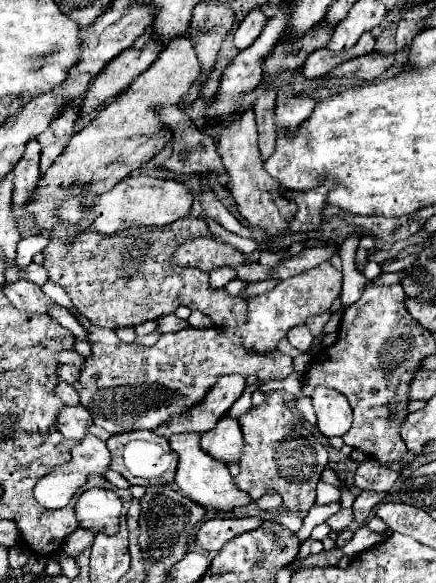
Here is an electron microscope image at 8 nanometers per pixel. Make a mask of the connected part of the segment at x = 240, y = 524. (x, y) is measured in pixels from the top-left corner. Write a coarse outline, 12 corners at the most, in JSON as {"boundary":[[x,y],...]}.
{"boundary":[[261,517],[209,519],[197,545],[221,551],[227,541],[263,523]]}

